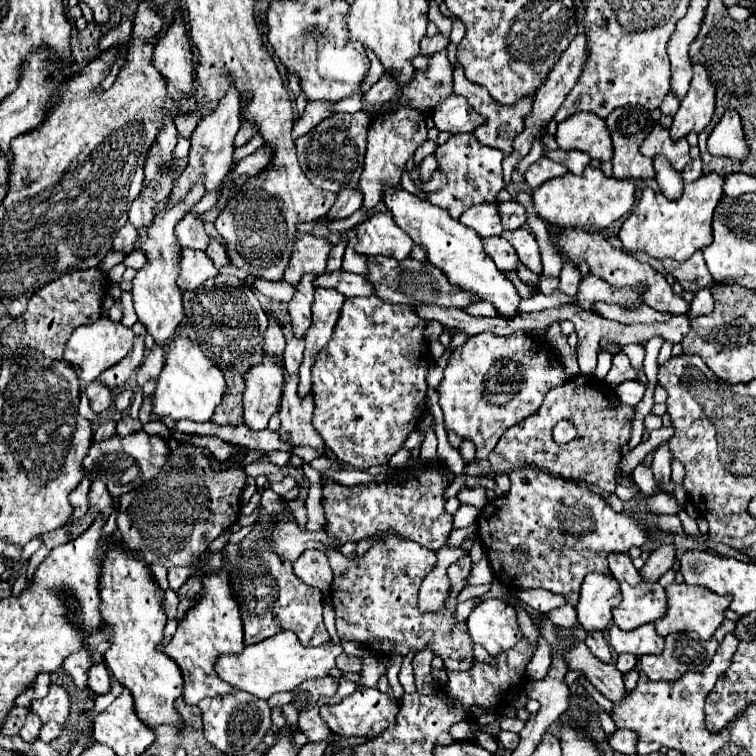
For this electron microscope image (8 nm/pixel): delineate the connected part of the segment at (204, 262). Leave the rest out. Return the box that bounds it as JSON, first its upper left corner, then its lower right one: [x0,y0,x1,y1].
[177,249,219,291]

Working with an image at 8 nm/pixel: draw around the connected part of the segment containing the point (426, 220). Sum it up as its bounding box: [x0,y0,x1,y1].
[383,185,521,319]

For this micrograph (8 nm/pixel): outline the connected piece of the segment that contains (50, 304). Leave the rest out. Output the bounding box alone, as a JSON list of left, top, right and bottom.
[3,269,109,359]

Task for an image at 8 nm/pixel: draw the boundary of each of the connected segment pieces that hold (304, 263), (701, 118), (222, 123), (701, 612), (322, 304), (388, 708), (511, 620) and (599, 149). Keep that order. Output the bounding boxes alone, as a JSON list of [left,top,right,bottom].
[[283,233,333,285],[669,65,715,141],[169,91,241,207],[655,583,731,639],[299,289,345,397],[319,687,399,737],[467,599,523,657],[555,113,613,161]]

